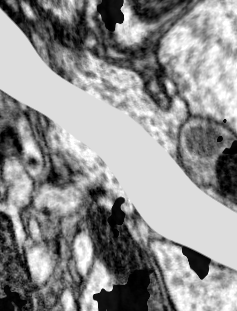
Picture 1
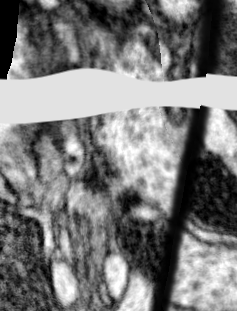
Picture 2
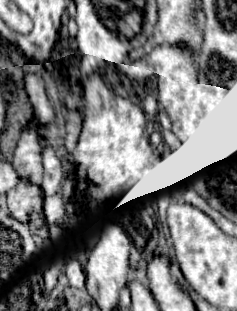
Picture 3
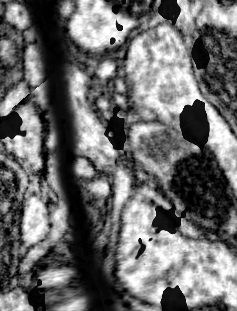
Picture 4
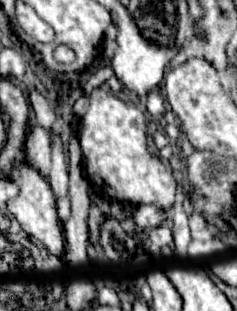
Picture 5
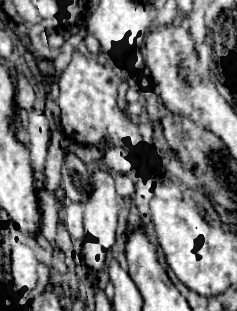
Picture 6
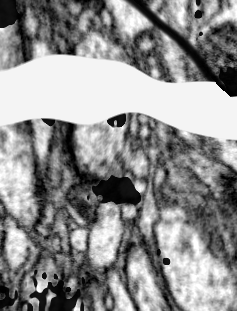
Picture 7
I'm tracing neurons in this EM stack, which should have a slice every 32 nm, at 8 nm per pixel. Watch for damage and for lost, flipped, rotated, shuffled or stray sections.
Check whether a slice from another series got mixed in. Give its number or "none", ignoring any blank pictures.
none

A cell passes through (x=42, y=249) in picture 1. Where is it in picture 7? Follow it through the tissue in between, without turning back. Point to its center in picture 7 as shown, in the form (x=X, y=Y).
(x=16, y=242)

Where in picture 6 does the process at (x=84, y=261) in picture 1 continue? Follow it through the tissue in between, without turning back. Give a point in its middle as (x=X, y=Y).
(x=74, y=214)

